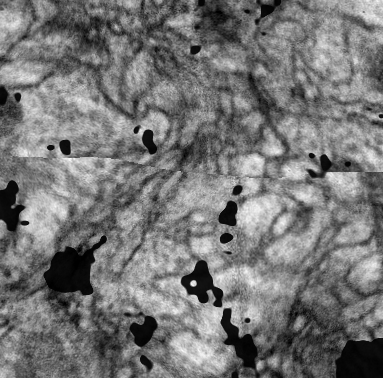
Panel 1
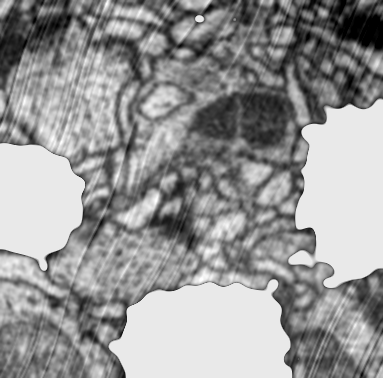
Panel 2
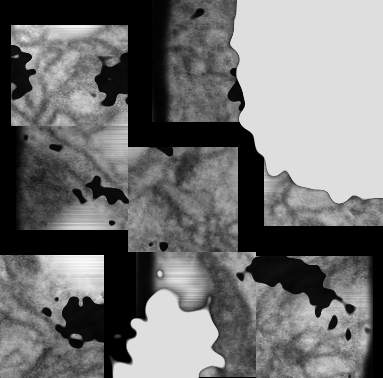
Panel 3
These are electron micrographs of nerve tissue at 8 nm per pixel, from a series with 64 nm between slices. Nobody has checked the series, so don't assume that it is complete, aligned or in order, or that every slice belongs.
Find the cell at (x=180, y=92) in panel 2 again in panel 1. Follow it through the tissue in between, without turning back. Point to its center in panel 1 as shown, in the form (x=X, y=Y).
(x=29, y=129)

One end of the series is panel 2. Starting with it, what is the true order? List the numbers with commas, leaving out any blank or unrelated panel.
2, 3, 1

